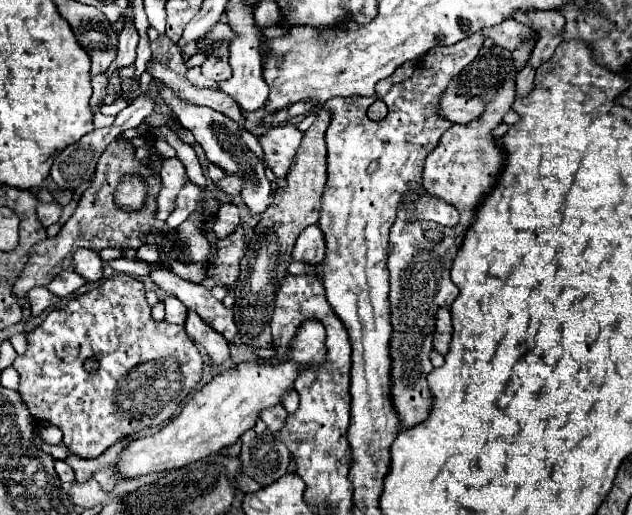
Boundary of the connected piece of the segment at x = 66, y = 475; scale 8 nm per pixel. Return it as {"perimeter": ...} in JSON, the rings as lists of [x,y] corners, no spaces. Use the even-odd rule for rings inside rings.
{"perimeter":[[[54,461],[54,467],[56,467],[56,473],[58,473],[62,483],[72,483],[74,481],[74,471],[66,461]]]}

